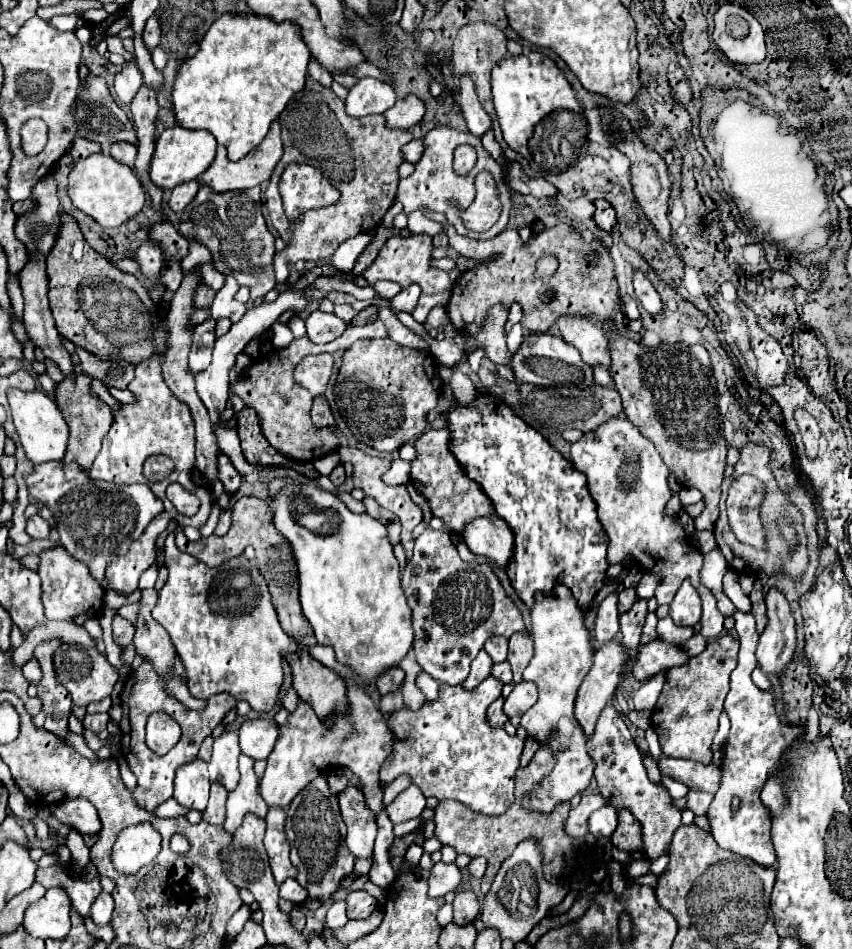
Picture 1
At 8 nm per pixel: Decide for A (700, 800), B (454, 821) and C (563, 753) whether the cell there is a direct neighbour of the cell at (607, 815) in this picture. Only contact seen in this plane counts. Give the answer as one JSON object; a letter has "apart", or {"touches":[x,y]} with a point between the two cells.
{"A":"apart","B":{"touches":[593,835]},"C":"apart"}

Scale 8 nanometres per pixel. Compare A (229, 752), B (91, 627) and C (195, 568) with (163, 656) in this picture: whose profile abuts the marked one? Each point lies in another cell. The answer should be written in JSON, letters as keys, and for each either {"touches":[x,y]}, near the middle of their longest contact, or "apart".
{"A":"apart","B":"apart","C":{"touches":[163,626]}}

